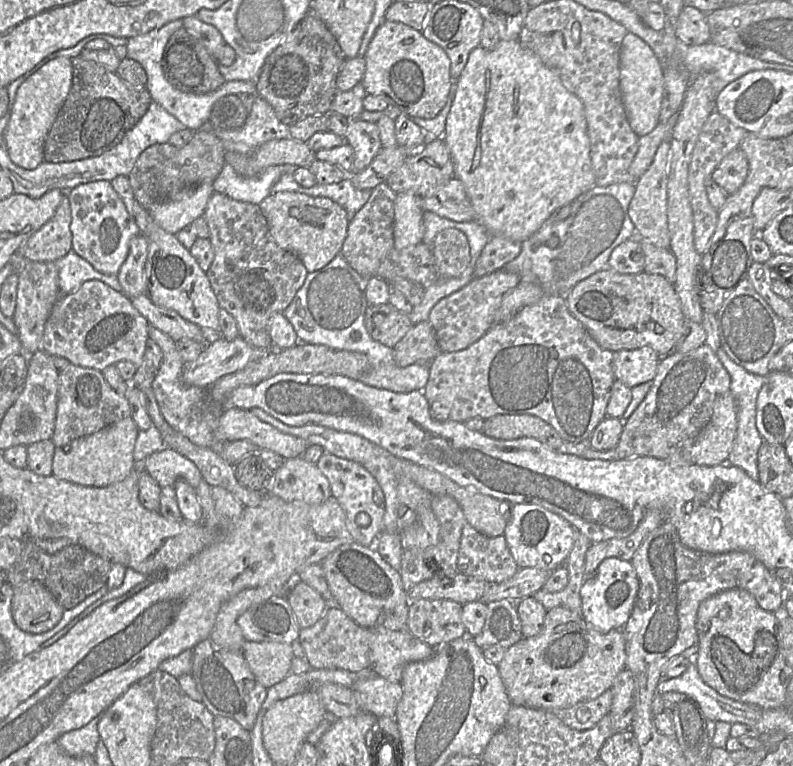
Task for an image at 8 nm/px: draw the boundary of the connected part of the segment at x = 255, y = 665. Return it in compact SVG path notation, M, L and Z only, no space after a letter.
M245 641L241 651L256 680L265 688L280 682L291 672L294 655L290 644Z

